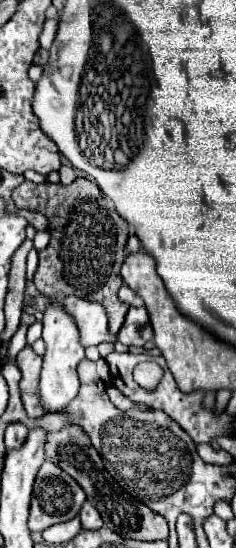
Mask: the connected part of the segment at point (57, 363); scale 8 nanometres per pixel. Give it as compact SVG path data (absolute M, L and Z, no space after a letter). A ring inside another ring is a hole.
M48 306L44 312L42 339L46 342L46 352L43 356L42 372L40 372L40 402L44 416L62 412L78 394L78 376L76 366L86 358L84 348L78 342L78 328L74 326L74 320L58 306Z

